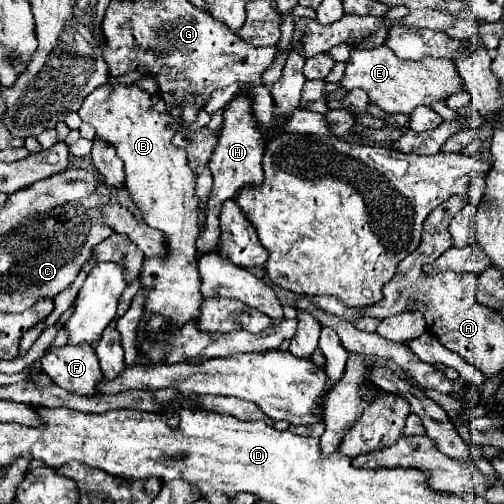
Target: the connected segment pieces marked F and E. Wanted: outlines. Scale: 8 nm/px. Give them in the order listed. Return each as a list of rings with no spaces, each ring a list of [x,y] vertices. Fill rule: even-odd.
[[[81,343],[79,347],[53,347],[43,355],[43,371],[55,385],[75,395],[99,395],[99,381],[103,381],[97,355],[93,347]]]
[[[387,47],[375,49],[351,49],[349,59],[345,61],[345,73],[339,81],[339,87],[347,93],[351,89],[363,89],[371,103],[375,103],[385,113],[411,113],[417,105],[431,107],[435,101],[445,99],[457,93],[463,85],[455,63],[451,59],[423,57],[419,61],[403,61]]]

